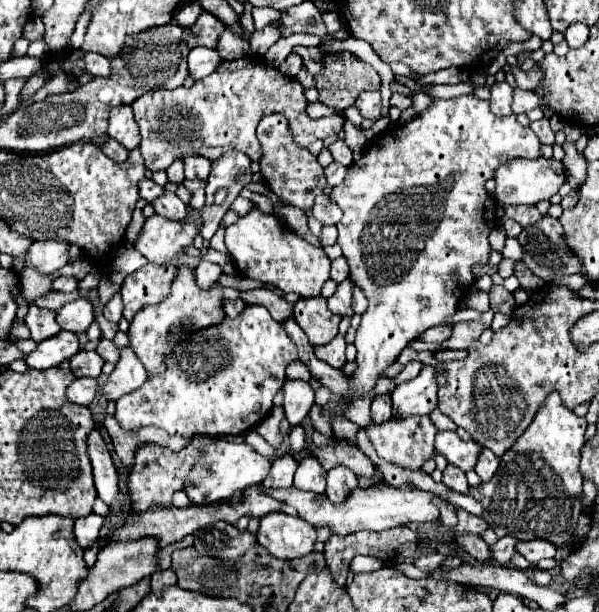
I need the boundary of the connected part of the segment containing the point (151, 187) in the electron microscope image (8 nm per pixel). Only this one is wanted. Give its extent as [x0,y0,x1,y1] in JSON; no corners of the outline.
[139,179,163,203]

